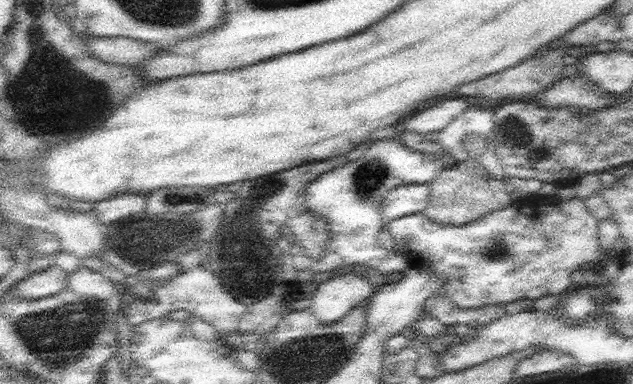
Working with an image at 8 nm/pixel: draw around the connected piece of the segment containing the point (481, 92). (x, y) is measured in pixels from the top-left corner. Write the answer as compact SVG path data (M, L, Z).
M549 51L545 57L530 57L522 61L515 67L504 69L502 72L491 74L483 79L473 81L470 84L462 85L453 90L453 93L447 95L447 99L457 99L461 95L465 97L489 97L489 99L509 99L513 102L517 100L526 101L529 97L533 97L546 89L549 89L554 83L563 79L563 71L565 71L565 63L563 63L563 55L559 55L559 51Z

